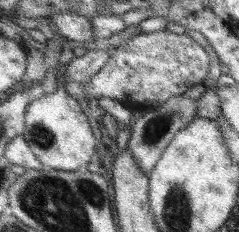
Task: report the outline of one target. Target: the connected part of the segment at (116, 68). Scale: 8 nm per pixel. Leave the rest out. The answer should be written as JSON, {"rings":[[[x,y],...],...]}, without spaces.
{"rings":[[[169,30],[153,33],[141,32],[127,41],[121,41],[120,46],[112,52],[108,63],[103,68],[100,68],[100,71],[96,72],[82,87],[85,98],[88,101],[92,100],[92,98],[111,98],[119,103],[137,100],[139,104],[142,104],[153,100],[153,102],[161,104],[167,98],[184,94],[196,84],[204,84],[208,71],[209,55],[205,48],[189,37],[189,35],[171,33]]]}

